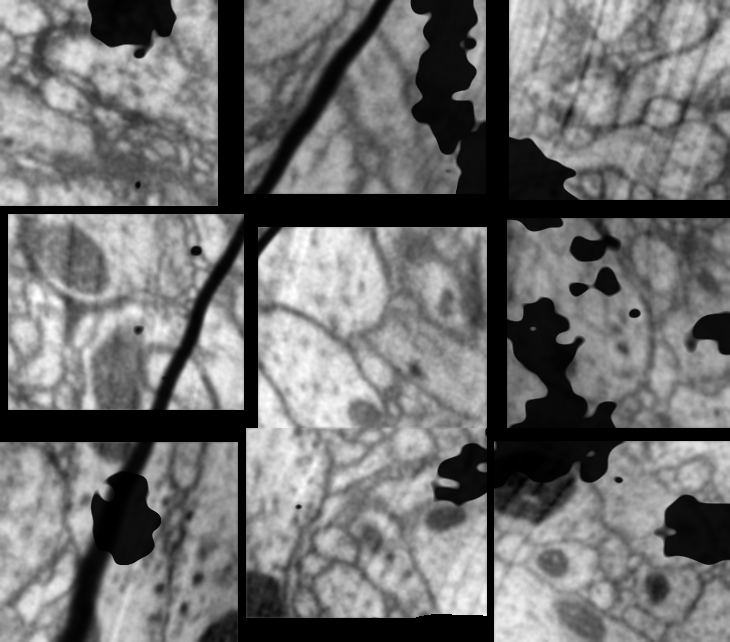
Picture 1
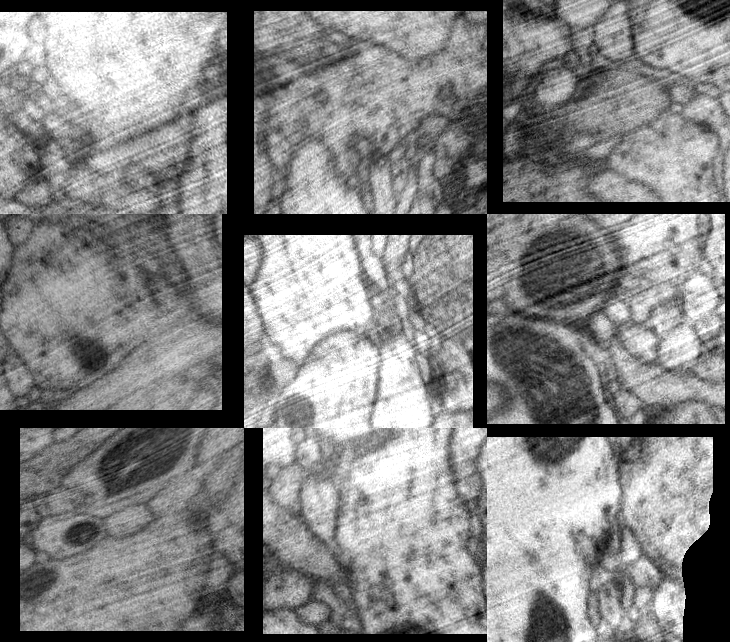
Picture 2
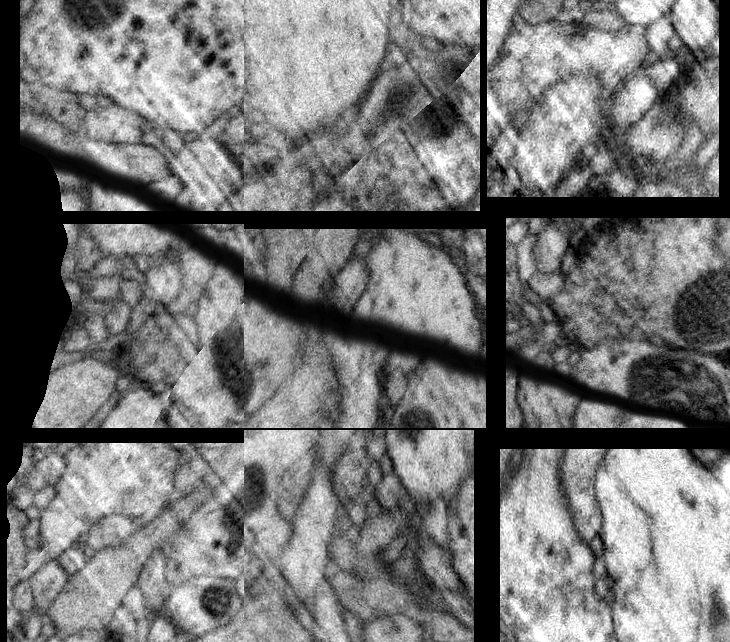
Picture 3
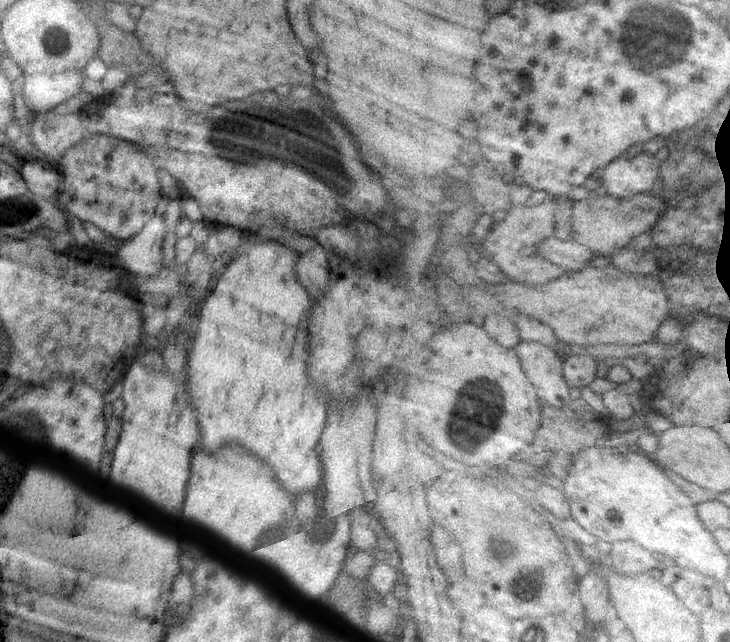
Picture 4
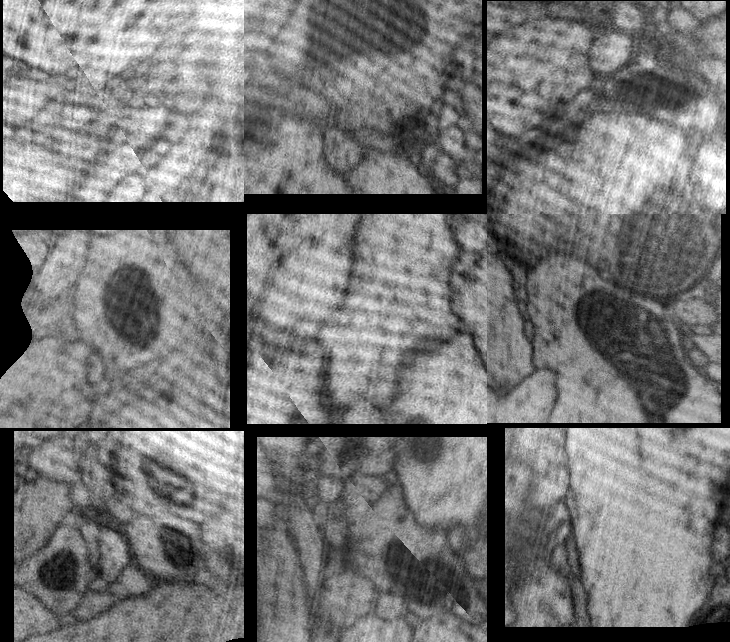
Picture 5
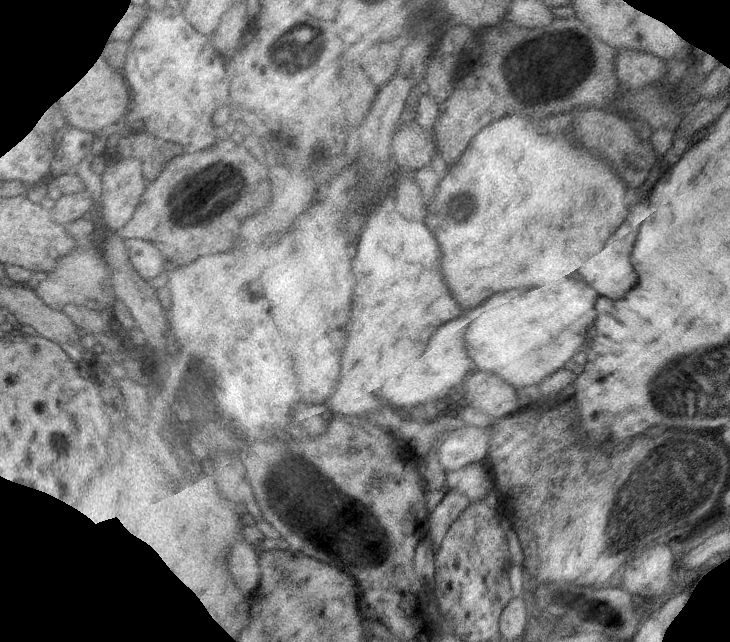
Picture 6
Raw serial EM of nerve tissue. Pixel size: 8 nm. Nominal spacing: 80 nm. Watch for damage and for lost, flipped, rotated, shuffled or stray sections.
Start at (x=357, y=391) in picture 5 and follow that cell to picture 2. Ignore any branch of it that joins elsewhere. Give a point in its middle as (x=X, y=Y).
(x=315, y=284)

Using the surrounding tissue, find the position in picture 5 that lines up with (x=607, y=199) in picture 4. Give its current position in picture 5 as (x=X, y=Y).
(x=7, y=83)

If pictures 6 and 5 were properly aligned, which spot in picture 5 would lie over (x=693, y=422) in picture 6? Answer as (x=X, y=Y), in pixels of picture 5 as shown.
(x=633, y=295)

